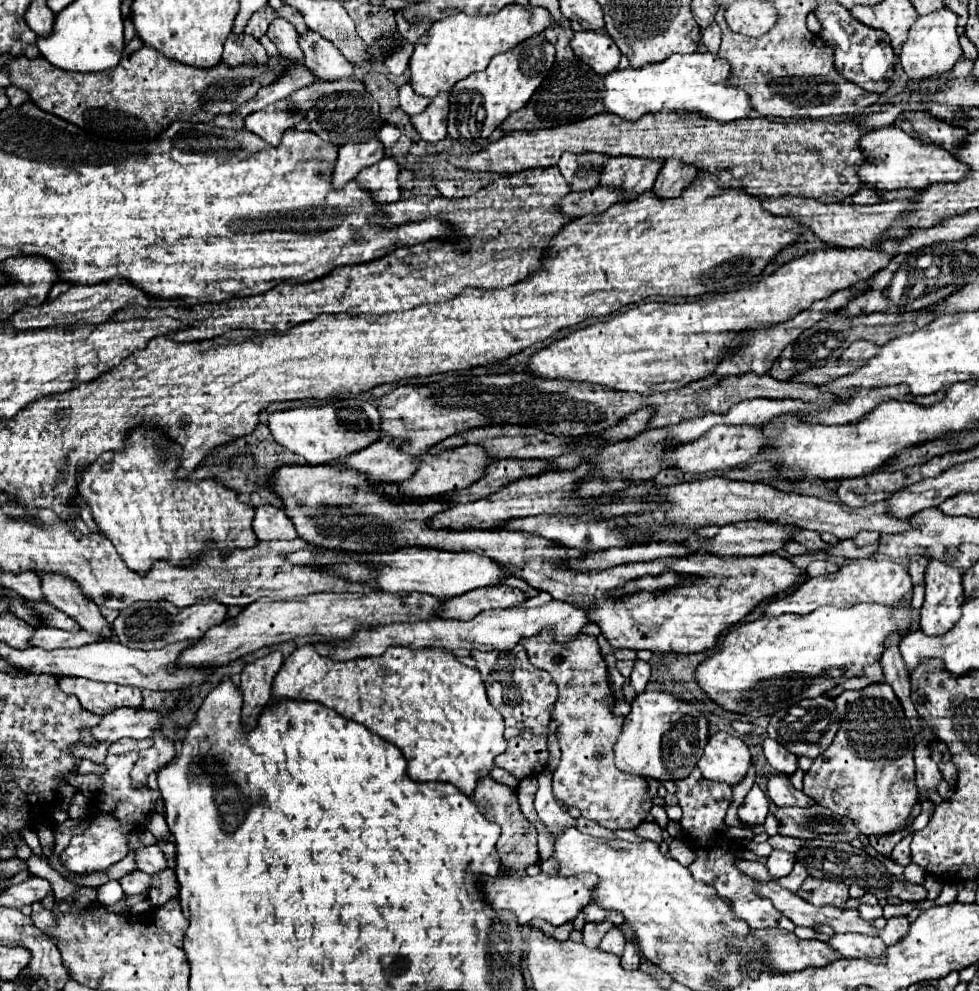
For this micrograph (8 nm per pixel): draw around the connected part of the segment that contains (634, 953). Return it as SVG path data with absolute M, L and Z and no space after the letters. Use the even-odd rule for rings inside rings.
M634 943L626 945L626 951L622 955L622 967L624 969L638 969L640 967L640 951Z

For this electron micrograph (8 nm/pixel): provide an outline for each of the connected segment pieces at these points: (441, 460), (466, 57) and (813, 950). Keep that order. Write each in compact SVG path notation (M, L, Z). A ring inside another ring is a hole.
M464 445L458 449L442 451L436 457L430 453L424 453L420 457L422 457L422 463L420 463L418 471L408 481L398 483L398 487L404 495L438 497L438 495L468 487L472 481L478 481L478 475L482 475L482 471L486 471L486 467L490 463L490 455L486 455L486 451L482 451L482 447L474 447L474 445Z
M506 5L502 11L486 17L470 17L458 13L436 21L414 45L414 55L410 59L410 85L422 97L436 97L442 91L450 91L460 79L470 73L482 71L490 59L498 53L506 53L520 41L542 33L554 23L550 11L532 5Z
M762 929L754 931L766 947L766 963L780 971L802 971L806 967L824 967L834 959L842 959L838 951L830 951L824 941L818 939L798 939L792 931L786 929Z

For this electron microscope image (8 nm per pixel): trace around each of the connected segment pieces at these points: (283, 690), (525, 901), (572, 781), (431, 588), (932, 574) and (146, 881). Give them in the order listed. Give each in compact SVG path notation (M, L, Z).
M314 645L298 647L278 671L272 683L272 701L296 699L322 703L346 719L362 723L374 735L396 745L408 761L406 773L418 783L446 781L472 795L478 779L486 777L494 767L494 759L506 751L504 719L488 703L482 677L476 669L464 667L458 659L442 649L410 649L390 647L380 657L366 657L354 661L330 661L314 651Z
M534 875L534 877L484 877L482 889L488 903L494 909L510 909L516 913L522 925L528 925L530 919L540 917L548 923L560 927L568 921L574 921L576 915L590 903L594 903L594 887L598 887L596 875L582 875L582 877L562 877L562 875Z
M582 633L582 635L578 635L578 639L574 639L574 643L570 643L570 647L562 647L562 643L554 643L554 639L550 639L550 635L526 637L526 639L520 639L520 643L524 645L530 663L536 665L536 667L540 667L540 669L544 669L544 671L548 671L548 673L552 675L552 679L554 679L554 683L556 683L556 687L558 687L558 693L560 693L560 695L558 695L558 701L556 701L556 707L554 707L554 721L558 721L558 743L560 743L560 749L562 749L562 759L560 759L558 769L554 771L554 783L552 783L556 799L560 801L560 805L564 805L564 807L568 807L568 809L570 809L570 807L578 807L580 813L582 813L582 817L592 819L592 821L598 821L598 823L600 823L602 827L606 827L606 829L612 829L612 831L614 831L614 829L636 829L636 827L644 821L644 817L648 815L648 811L652 809L652 801L648 799L648 785L646 785L644 779L640 779L640 777L636 777L636 775L622 773L622 771L618 771L616 765L614 765L614 743L616 743L616 739L618 739L618 735L620 735L620 731L622 731L624 717L616 717L616 715L612 713L612 709L614 709L614 695L612 695L610 685L608 685L608 667L606 667L606 661L604 661L602 653L600 653L598 641L596 641L592 635L584 635L584 633Z
M406 547L396 553L370 553L368 557L380 565L376 579L378 579L380 591L386 591L386 593L418 591L418 593L428 593L438 599L450 599L478 587L504 583L504 579L512 575L510 571L494 563L494 559L488 559L476 553L448 553L448 551L438 551L438 549Z
M930 561L926 567L926 595L920 629L926 635L946 633L960 619L962 603L962 573L942 561Z
M132 871L130 875L124 875L120 879L120 885L124 889L126 895L136 895L136 893L144 893L150 889L150 875L142 873L142 871Z

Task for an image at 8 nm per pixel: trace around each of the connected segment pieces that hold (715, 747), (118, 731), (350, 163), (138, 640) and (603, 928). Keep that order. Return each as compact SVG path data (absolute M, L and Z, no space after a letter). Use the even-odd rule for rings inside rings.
M714 733L698 761L702 777L728 785L740 783L752 765L750 751L740 737L730 733Z
M122 707L118 711L104 715L102 723L92 729L92 735L98 741L110 741L110 743L124 737L146 739L146 737L152 737L154 731L160 729L162 719L164 717L160 711L146 711L146 709L130 711Z
M370 139L368 143L340 147L338 159L336 159L336 165L334 165L334 173L332 173L334 189L342 189L364 167L378 163L382 157L384 157L384 147L378 139Z
M146 601L146 603L132 603L130 607L122 609L118 617L114 619L112 627L118 637L118 641L130 649L162 649L176 641L188 641L188 639L200 639L210 627L220 625L220 621L226 619L226 607L222 603L198 603L194 607L178 609L172 603L164 601Z
M598 921L598 923L586 923L582 929L584 935L584 945L586 947L598 947L602 937L606 935L606 931L610 931L614 925L606 923L606 921Z

